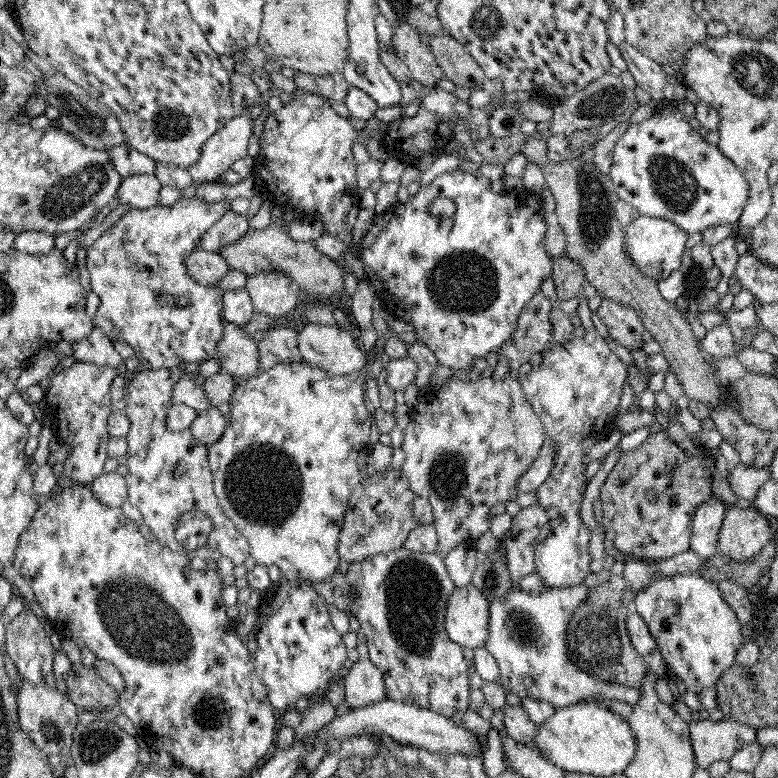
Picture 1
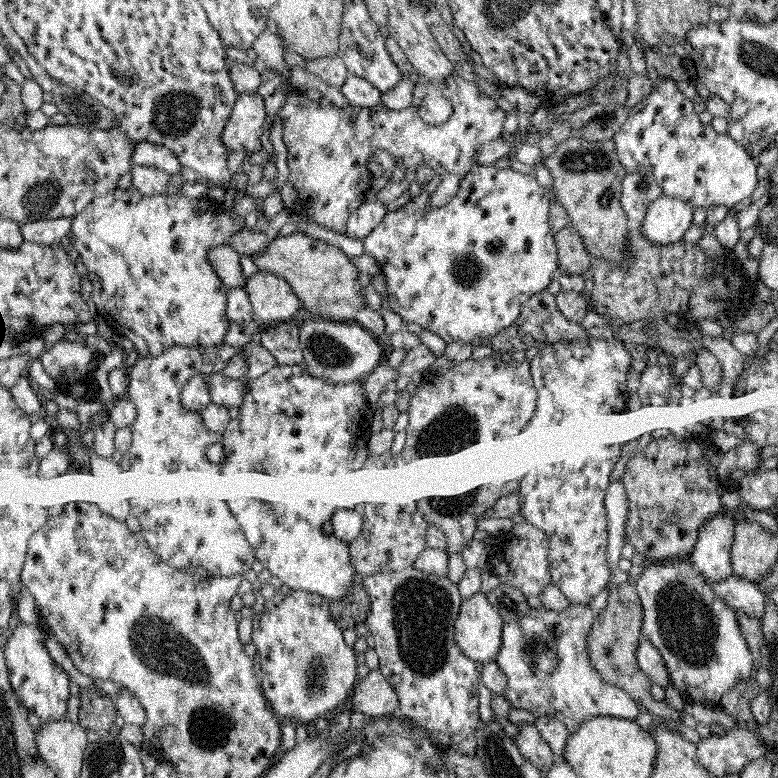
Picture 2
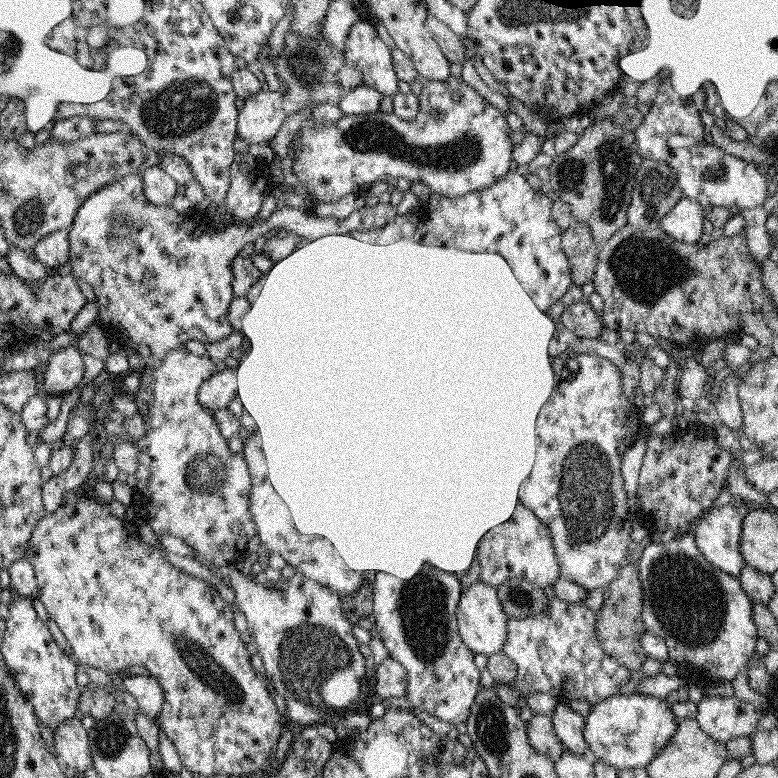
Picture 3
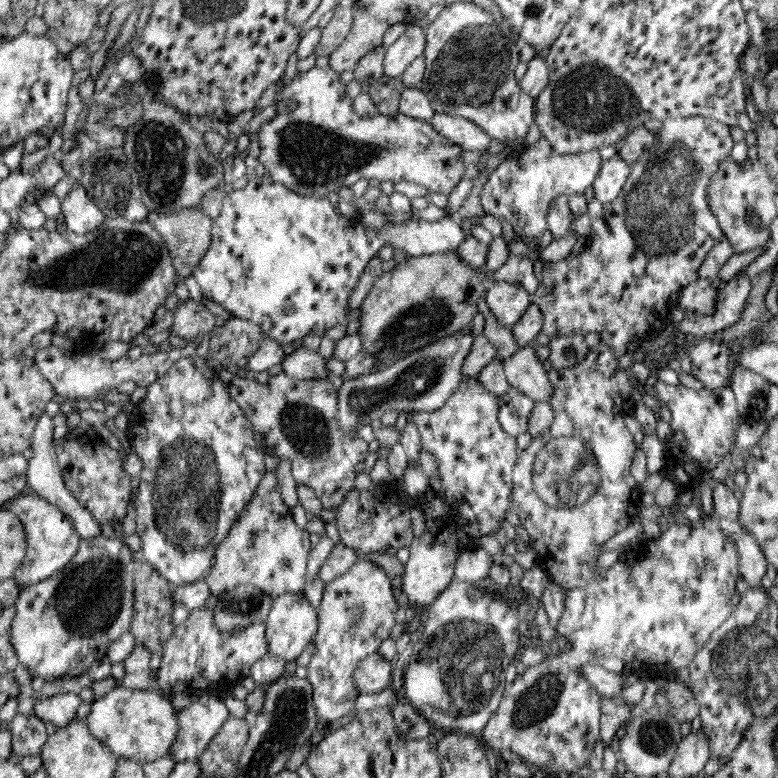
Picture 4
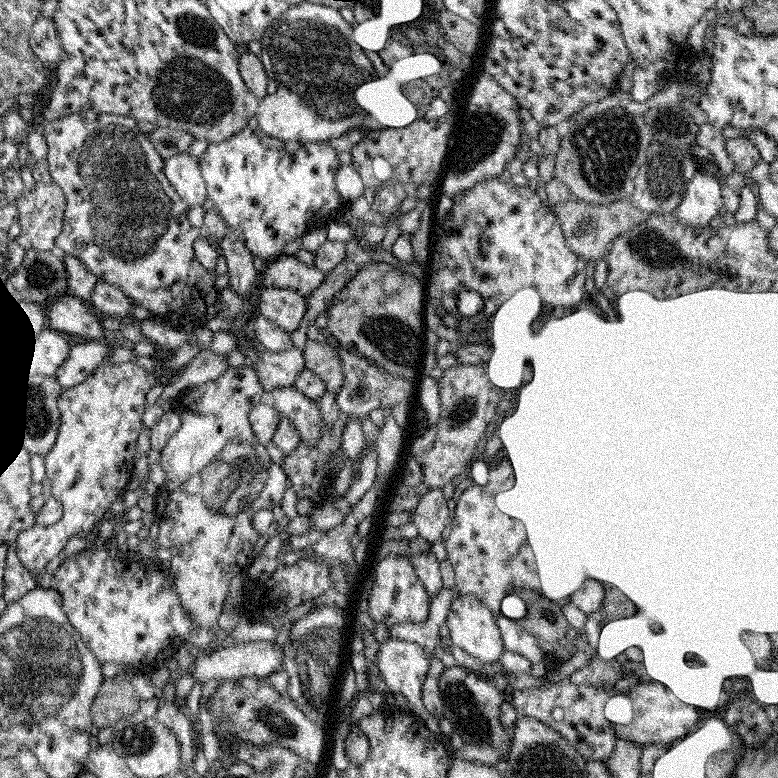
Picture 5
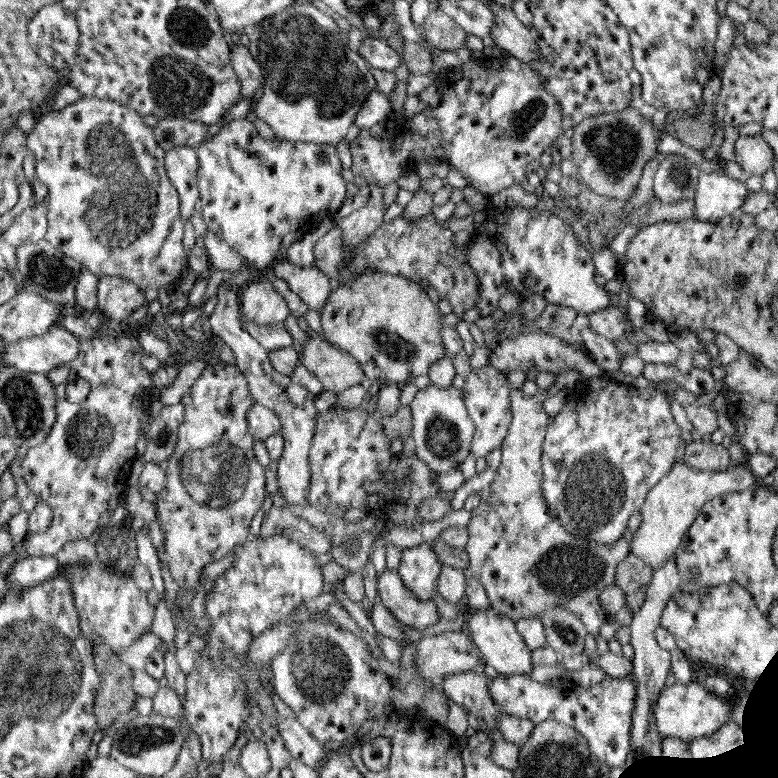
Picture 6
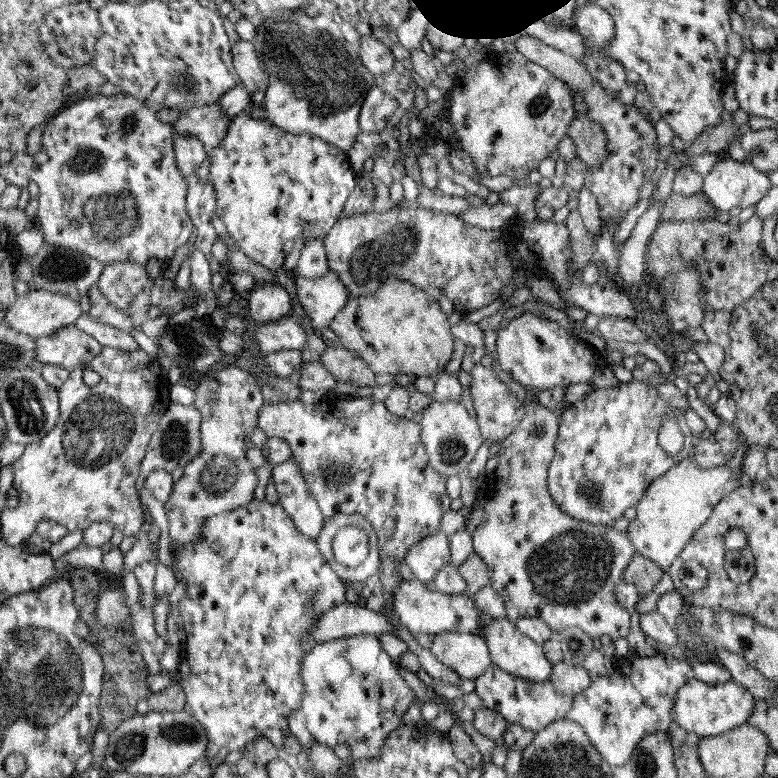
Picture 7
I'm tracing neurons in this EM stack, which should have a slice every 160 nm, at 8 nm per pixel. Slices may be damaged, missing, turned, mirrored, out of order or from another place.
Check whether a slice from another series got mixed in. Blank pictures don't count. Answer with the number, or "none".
none

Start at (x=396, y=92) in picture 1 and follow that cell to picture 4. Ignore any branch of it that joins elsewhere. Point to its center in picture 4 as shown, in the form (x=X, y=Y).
(x=407, y=47)

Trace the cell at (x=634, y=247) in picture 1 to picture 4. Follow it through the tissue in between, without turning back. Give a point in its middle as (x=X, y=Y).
(x=81, y=215)

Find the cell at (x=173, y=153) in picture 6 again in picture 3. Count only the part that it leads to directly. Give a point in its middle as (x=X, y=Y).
(x=160, y=188)

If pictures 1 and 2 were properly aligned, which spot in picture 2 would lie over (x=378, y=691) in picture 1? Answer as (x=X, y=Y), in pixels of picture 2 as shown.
(x=379, y=701)

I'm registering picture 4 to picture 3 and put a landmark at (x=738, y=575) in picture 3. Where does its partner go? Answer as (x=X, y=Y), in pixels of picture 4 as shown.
(x=39, y=575)

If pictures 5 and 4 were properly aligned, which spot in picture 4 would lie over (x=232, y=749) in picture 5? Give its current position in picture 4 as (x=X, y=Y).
(x=558, y=746)

